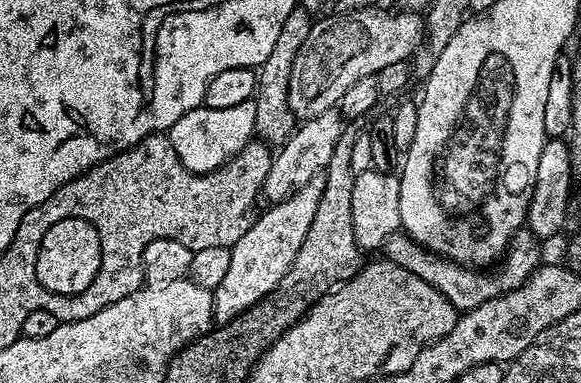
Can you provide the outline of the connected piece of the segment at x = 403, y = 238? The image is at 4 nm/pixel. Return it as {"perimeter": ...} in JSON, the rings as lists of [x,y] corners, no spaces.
{"perimeter":[[[522,227],[513,236],[509,249],[499,262],[499,267],[492,271],[478,271],[468,265],[455,263],[449,257],[439,255],[435,251],[425,249],[418,241],[411,239],[404,231],[392,233],[383,246],[384,260],[403,267],[411,275],[423,279],[425,283],[431,283],[449,302],[459,311],[479,307],[479,303],[487,303],[487,299],[501,297],[507,291],[515,291],[536,271],[538,265],[542,264],[541,249],[538,238],[528,227]]]}

